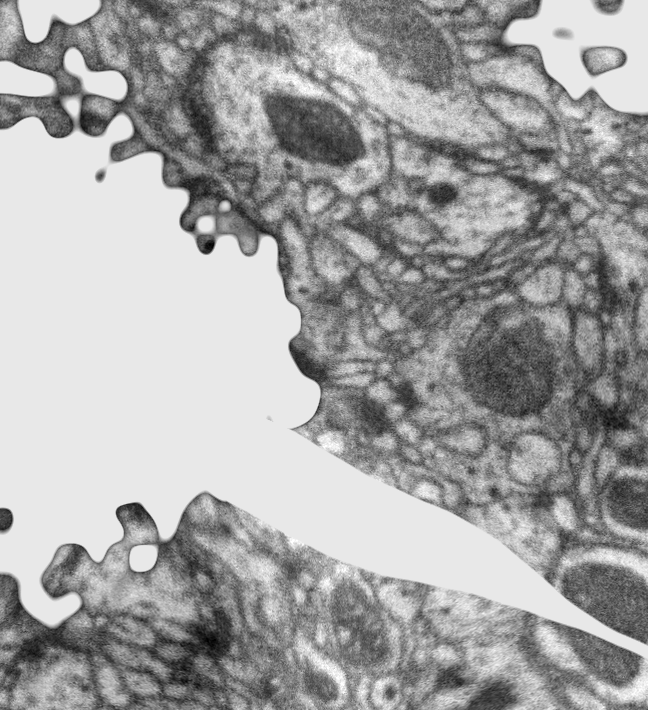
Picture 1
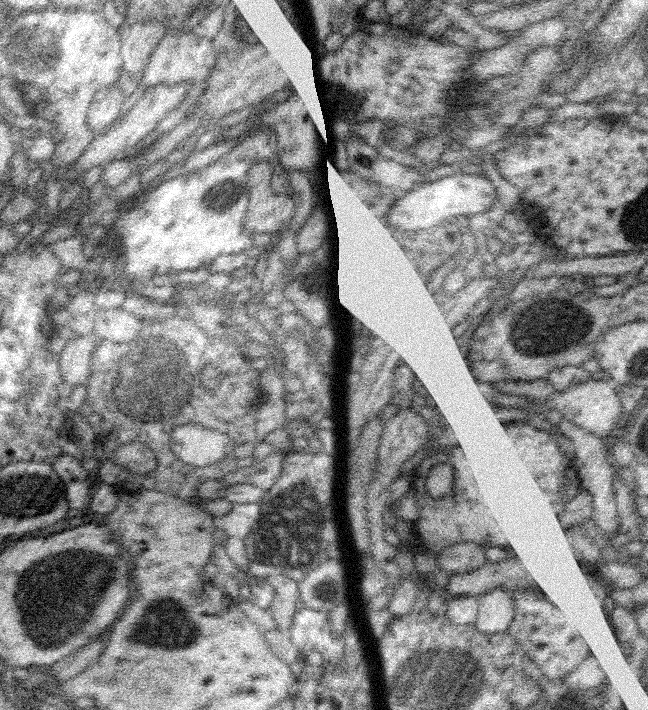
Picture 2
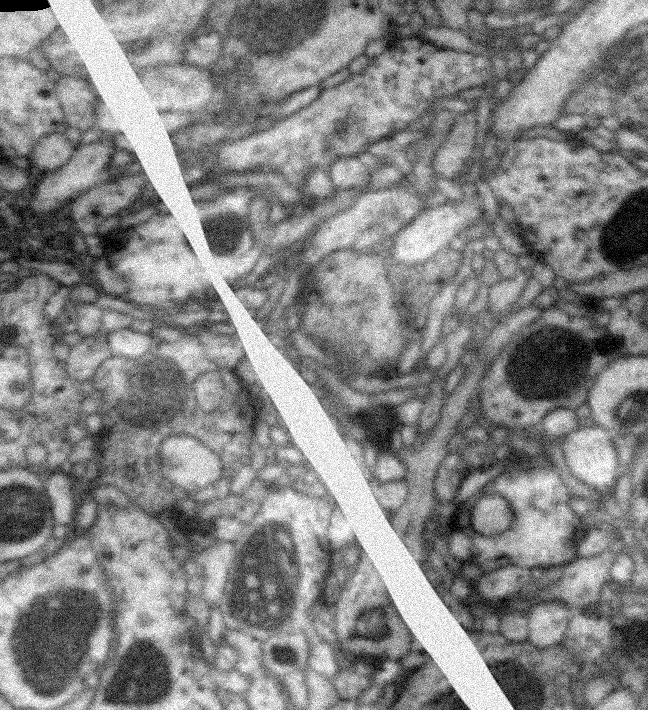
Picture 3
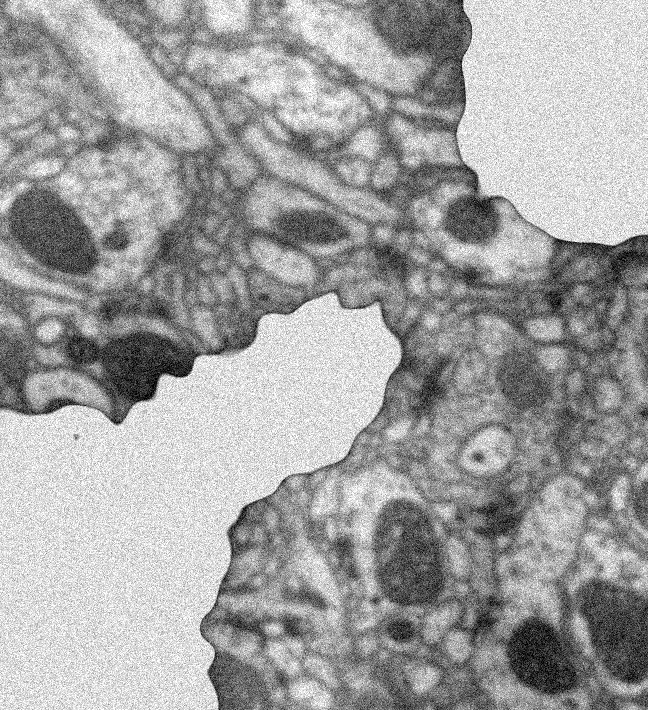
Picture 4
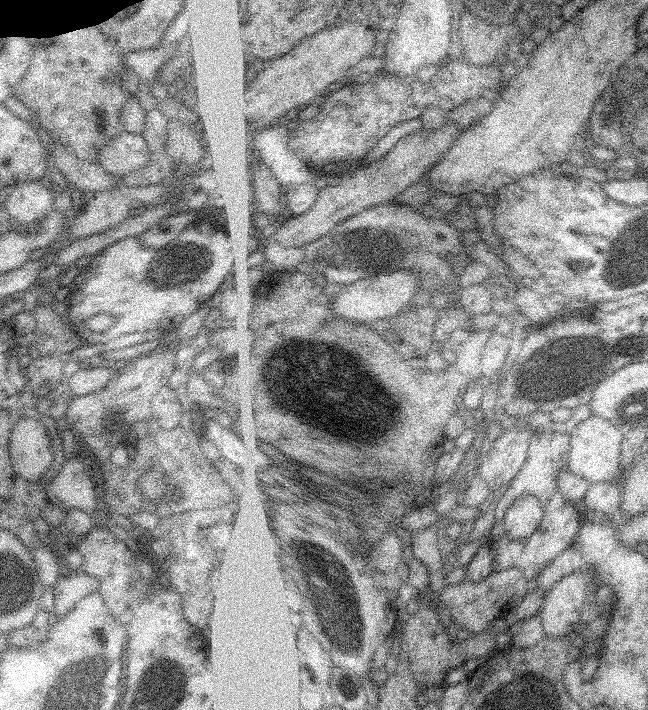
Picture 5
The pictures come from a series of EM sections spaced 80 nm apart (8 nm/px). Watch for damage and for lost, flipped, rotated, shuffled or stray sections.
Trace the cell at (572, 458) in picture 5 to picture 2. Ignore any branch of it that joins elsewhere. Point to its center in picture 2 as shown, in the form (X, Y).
(592, 405)

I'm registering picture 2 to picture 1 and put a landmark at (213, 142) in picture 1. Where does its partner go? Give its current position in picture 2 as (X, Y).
(453, 127)

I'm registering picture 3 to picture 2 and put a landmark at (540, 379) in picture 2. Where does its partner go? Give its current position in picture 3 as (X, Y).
(544, 423)

